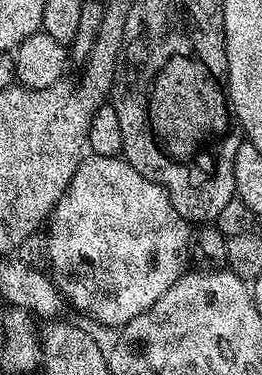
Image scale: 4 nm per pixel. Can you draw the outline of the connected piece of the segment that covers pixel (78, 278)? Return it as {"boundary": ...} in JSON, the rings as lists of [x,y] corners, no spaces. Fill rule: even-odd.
{"boundary":[[[88,156],[81,161],[80,167],[77,168],[70,180],[68,190],[62,196],[62,200],[58,200],[58,204],[52,210],[52,217],[46,223],[46,237],[48,240],[50,277],[56,283],[56,287],[60,289],[61,295],[71,305],[73,302],[82,313],[97,318],[104,326],[116,326],[115,328],[123,328],[127,322],[134,320],[134,316],[146,312],[150,308],[150,304],[154,304],[154,300],[158,300],[158,296],[162,296],[162,292],[166,292],[166,288],[170,288],[170,284],[174,284],[174,280],[178,280],[181,274],[185,273],[184,261],[187,263],[190,258],[189,222],[174,208],[168,194],[158,183],[142,176],[142,172],[138,172],[120,156],[114,158]]]}

